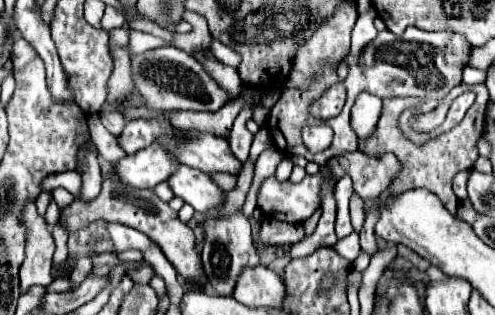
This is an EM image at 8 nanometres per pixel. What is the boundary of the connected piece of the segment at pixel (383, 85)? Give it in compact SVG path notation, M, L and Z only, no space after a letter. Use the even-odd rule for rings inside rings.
M408 27L402 35L394 35L388 29L382 31L382 33L378 33L376 39L370 41L360 51L360 55L346 53L346 57L342 57L342 61L340 61L340 63L348 65L348 83L346 83L348 99L346 99L346 105L344 105L344 109L342 109L340 115L336 115L336 117L328 119L328 121L322 121L324 125L332 127L332 131L334 131L334 141L332 141L332 145L328 149L324 149L320 153L310 153L304 147L304 143L302 143L300 129L304 125L320 125L318 119L312 119L308 115L308 105L332 81L336 81L336 69L338 67L324 65L322 71L312 79L310 87L304 89L304 91L284 89L282 97L278 99L276 107L272 109L272 117L278 123L276 127L278 127L284 143L286 143L286 147L282 147L282 151L288 153L288 155L302 155L308 161L314 161L318 165L324 165L328 159L338 157L338 155L342 155L346 151L356 151L358 137L354 135L354 129L350 127L350 109L354 105L354 99L362 91L370 91L372 95L380 95L380 97L424 97L428 101L426 105L430 105L430 109L434 109L438 105L438 101L452 87L456 87L460 83L460 75L462 75L462 69L464 69L464 63L466 63L468 55L470 55L468 41L462 35L456 35L456 33L444 33L444 31L440 31L440 33L428 33L428 31L422 31L422 29L416 29L416 27ZM292 97L296 97L296 99L292 99ZM292 101L302 101L302 105L298 107L300 115L282 115L282 113L286 113L286 111L292 109L292 107L288 107Z

